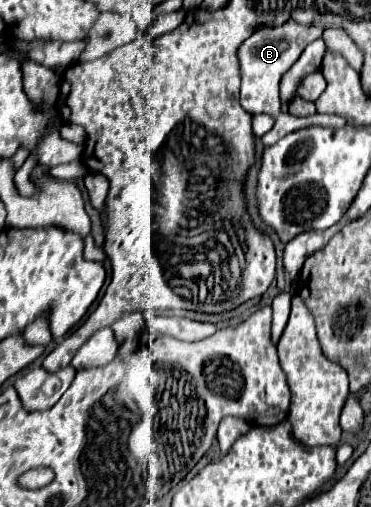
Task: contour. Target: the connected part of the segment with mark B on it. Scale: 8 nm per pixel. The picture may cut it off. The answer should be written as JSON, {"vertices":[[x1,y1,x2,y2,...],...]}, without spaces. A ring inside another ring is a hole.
{"vertices":[[296,21,284,23,278,27,260,27,256,29,238,49,238,63,242,73,242,87,240,87,240,105,250,115,266,113,266,115,278,115,280,111,280,97,278,97,278,83,280,77,296,63,304,47,318,39,322,35,322,29,318,27,306,27]]}

